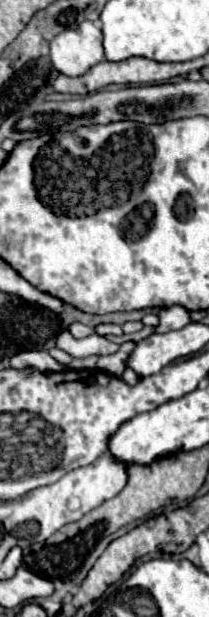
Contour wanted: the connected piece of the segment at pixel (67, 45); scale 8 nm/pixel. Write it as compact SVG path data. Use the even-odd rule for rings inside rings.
M86 19L76 29L58 33L50 43L50 59L68 77L84 75L90 67L104 61L100 27Z

